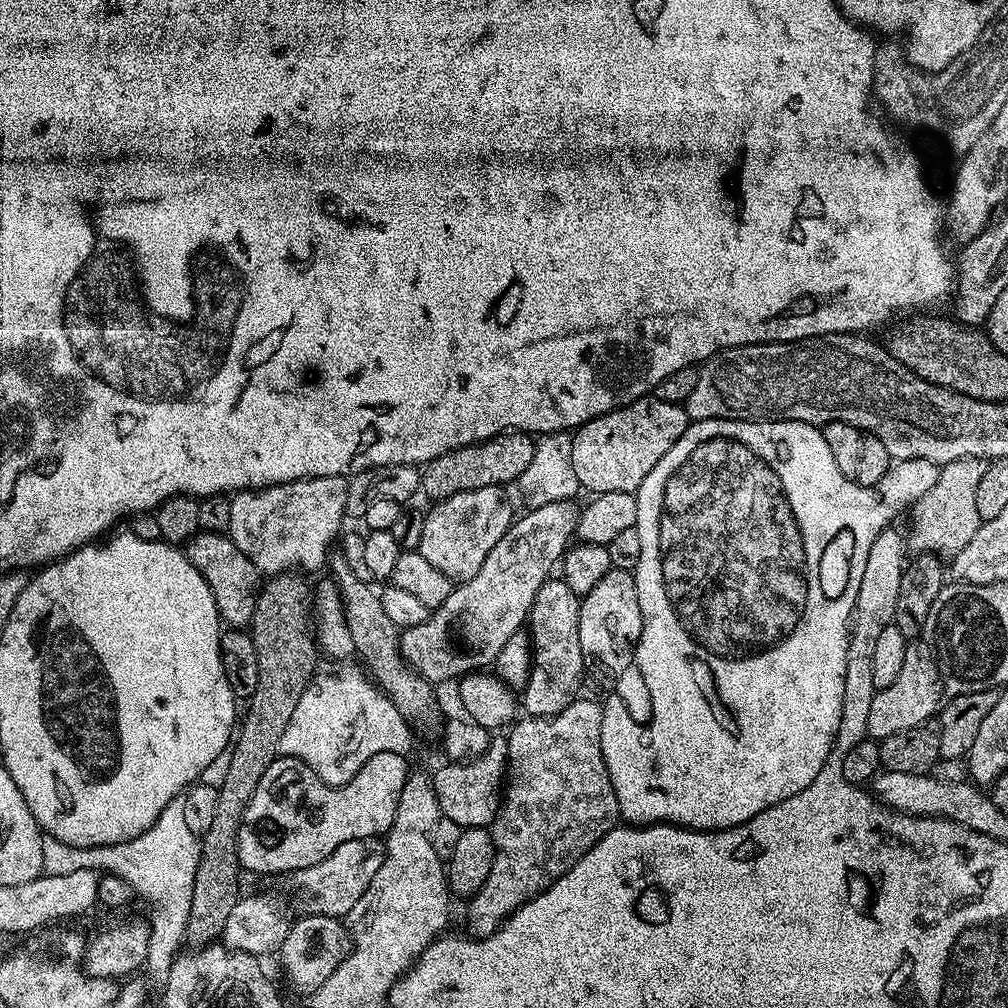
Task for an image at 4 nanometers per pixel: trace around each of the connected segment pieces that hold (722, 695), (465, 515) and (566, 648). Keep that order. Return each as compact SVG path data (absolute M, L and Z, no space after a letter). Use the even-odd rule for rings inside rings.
M698 420L689 423L688 429L662 454L662 462L646 474L642 486L637 488L634 495L636 498L636 533L641 553L638 554L638 566L634 570L636 578L636 593L638 594L638 610L642 614L642 630L636 643L636 655L634 657L635 671L640 671L644 675L644 688L648 691L648 700L652 703L652 721L649 724L639 724L634 717L628 713L628 708L619 700L612 696L602 704L602 758L606 762L606 770L610 774L610 782L614 786L614 794L618 798L618 810L620 820L632 826L647 826L650 824L674 824L678 828L692 828L695 832L719 832L722 828L733 828L750 818L754 814L762 814L770 806L778 802L786 802L786 798L794 798L814 778L818 778L818 770L826 762L826 758L832 749L832 743L836 737L836 731L842 718L842 686L844 685L844 675L846 674L846 646L848 645L848 634L850 631L850 621L852 612L856 609L856 599L858 590L862 586L862 574L866 570L866 554L870 554L870 546L874 546L874 538L886 527L893 523L892 520L900 511L911 509L934 482L938 482L938 474L941 465L930 462L926 458L910 458L909 460L897 460L891 465L888 473L876 485L860 485L852 478L844 476L842 470L834 462L830 455L830 446L826 446L826 438L823 431L815 424L803 424L793 420ZM843 532L848 532L852 539L852 544L832 544Z
M482 486L482 490L466 490L445 500L437 500L432 509L424 512L422 542L418 551L434 570L442 570L446 578L456 584L466 582L478 574L486 554L498 546L498 538L506 534L514 519L512 504L504 497L503 487Z
M549 578L534 594L526 621L526 635L532 645L532 669L522 689L522 708L529 717L553 716L577 699L586 661L578 642L578 614L581 597L566 586L563 578Z

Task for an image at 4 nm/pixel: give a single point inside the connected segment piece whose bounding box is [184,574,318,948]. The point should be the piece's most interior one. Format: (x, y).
(282, 628)

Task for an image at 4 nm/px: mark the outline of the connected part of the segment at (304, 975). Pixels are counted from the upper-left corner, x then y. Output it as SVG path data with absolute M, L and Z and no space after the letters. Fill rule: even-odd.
M301 915L301 920L291 921L286 938L278 949L280 964L284 967L284 976L300 992L317 992L334 974L337 966L344 961L350 951L350 937L345 921L334 916Z

